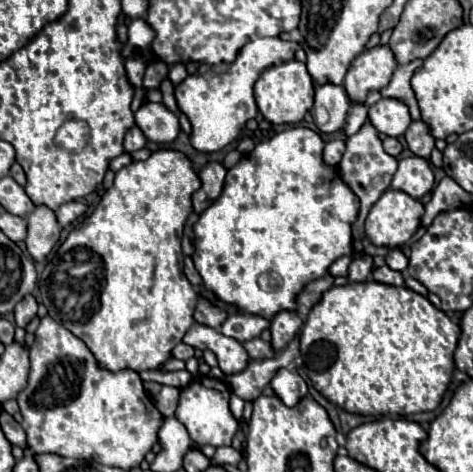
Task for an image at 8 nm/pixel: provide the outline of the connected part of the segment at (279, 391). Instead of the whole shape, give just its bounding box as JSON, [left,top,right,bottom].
[270,369,308,407]

